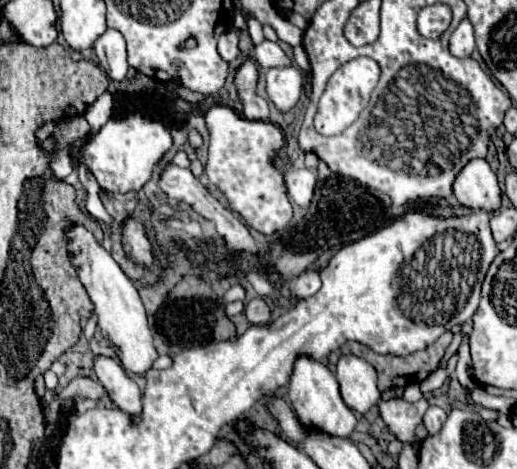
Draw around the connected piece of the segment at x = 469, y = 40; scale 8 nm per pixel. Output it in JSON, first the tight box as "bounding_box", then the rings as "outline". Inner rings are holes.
{"bounding_box":[450,19,474,57],"outline":[[[462,19],[450,37],[450,51],[456,57],[470,57],[474,51],[474,27],[468,19]]]}

